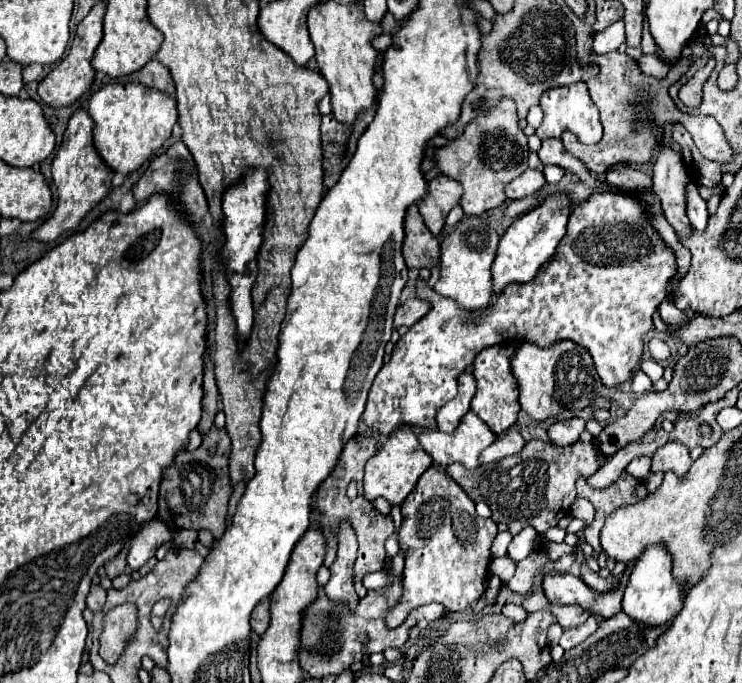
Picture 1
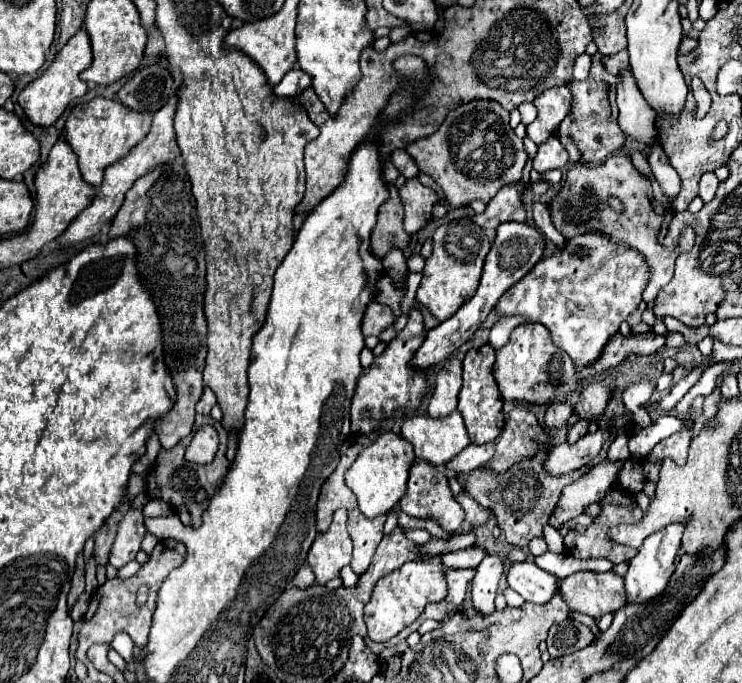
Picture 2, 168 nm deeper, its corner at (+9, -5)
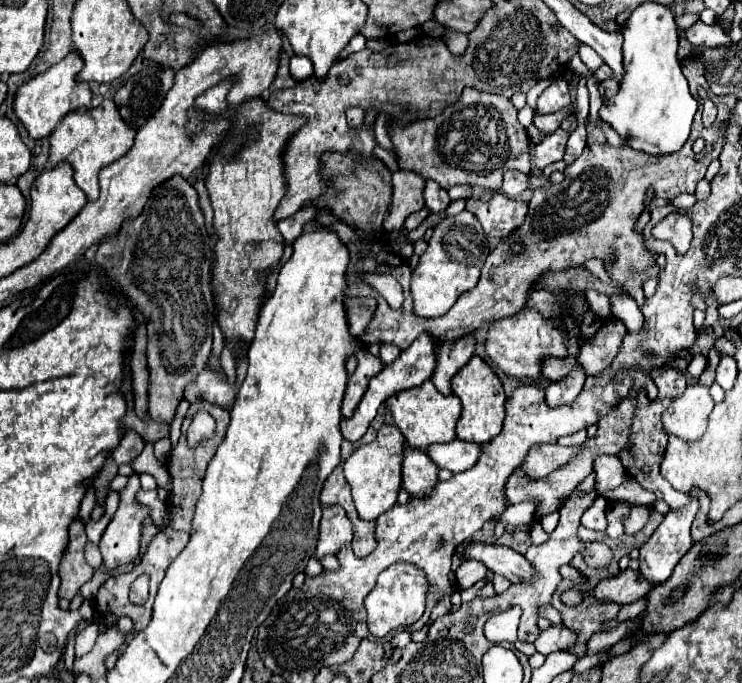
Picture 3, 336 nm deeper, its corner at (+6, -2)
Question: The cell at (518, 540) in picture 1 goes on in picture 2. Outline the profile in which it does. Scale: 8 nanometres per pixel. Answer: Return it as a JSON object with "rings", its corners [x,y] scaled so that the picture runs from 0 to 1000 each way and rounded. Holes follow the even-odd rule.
{"rings":[[[656,811],[643,829],[643,840],[637,846],[635,862],[636,886],[648,899],[662,899],[667,893],[664,878],[670,870],[670,852],[678,840],[678,820],[673,814]]]}

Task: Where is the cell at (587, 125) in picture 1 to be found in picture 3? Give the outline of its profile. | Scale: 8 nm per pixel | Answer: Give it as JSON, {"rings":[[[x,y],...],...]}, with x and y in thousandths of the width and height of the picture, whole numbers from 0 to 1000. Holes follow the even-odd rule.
{"rings":[[[760,113],[744,119],[744,124],[739,130],[733,130],[733,136],[725,142],[725,163],[728,165],[747,165],[752,160],[757,160],[760,154],[765,154],[768,145],[768,130],[765,130],[765,119]]]}

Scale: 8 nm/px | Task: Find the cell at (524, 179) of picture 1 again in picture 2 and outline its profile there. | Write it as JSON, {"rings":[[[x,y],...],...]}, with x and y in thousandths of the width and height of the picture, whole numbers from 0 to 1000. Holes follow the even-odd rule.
{"rings":[[[681,272],[681,278],[673,278],[670,287],[656,299],[651,313],[637,313],[637,325],[651,334],[670,334],[686,322],[708,325],[708,305],[702,299],[697,272]]]}

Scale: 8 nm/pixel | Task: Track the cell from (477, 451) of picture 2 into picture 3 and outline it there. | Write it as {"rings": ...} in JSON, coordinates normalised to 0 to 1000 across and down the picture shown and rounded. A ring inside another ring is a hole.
{"rings":[[[612,643],[609,649],[582,652],[577,657],[577,666],[593,687],[606,687],[609,693],[620,693],[639,684],[642,672],[647,672],[647,660],[650,654],[644,649]]]}

